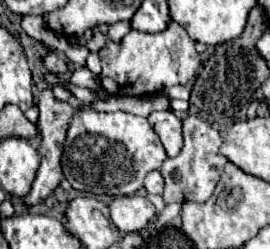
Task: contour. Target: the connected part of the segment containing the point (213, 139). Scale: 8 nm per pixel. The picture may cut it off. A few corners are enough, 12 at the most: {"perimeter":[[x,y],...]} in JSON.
{"perimeter":[[183,119],[185,145],[163,161],[165,203],[205,203],[227,163],[217,129]]}

